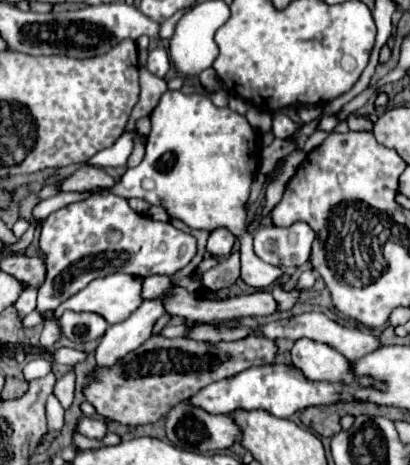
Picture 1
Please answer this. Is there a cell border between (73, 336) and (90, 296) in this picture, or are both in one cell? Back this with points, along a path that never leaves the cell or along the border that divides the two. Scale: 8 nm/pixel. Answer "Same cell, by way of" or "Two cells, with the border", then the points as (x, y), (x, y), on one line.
Two cells, with the border (59, 319), (68, 310), (74, 312), (93, 312), (102, 316), (109, 325)

